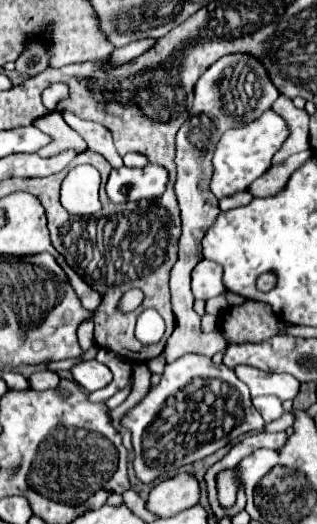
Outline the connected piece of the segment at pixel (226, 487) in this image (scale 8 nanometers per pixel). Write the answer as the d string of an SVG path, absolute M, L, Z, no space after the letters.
M221 472L217 478L219 486L219 502L223 506L231 506L235 500L235 472Z

